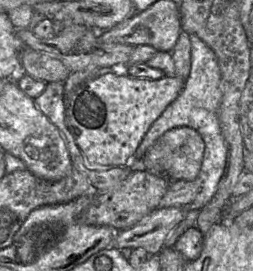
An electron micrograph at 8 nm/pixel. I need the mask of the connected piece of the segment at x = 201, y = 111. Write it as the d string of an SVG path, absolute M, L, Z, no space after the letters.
M190 35L190 40L191 69L189 76L185 80L183 90L165 109L161 116L152 124L137 148L133 160L124 167L131 168L133 170L139 168L140 160L145 152L157 141L157 139L170 129L181 126L195 129L200 133L205 143L205 151L200 172L196 178L201 183L201 189L193 202L185 208L201 211L211 201L218 189L219 182L226 167L227 145L218 117L223 92L221 88L221 72L217 57L213 50L196 35Z

